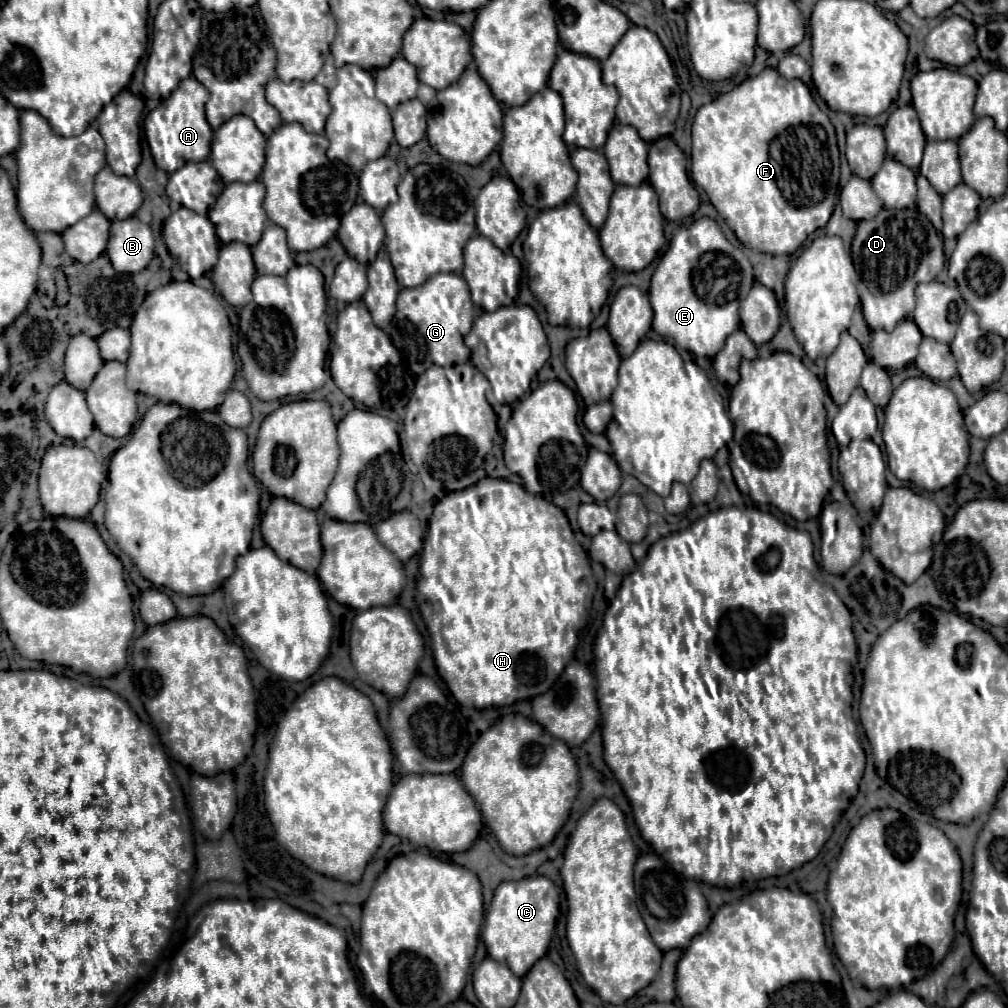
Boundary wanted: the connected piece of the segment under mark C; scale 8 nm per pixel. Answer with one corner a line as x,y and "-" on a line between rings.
525,877
521,881
505,881
495,889
491,907
485,915
483,941
491,959
505,963
517,977
523,977
537,959
547,953
551,933
560,915
559,893
547,877

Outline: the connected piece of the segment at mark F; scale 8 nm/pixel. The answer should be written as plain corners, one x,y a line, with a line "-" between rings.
767,67
733,91
703,105
693,119
691,179
703,187
713,207
745,247
771,255
791,255
815,229
825,227
833,213
833,193
839,185
837,137
829,117
813,103
801,79
787,81
777,69

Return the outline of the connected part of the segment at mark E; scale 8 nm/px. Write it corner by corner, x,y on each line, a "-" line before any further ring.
709,217
695,219
693,223
681,225
675,229
673,239
669,243
667,253
661,257
653,277
651,277
651,289
649,289
649,301
653,307
652,329
659,335
673,341
677,347
697,355
697,357
713,357
721,349
721,343
725,343
727,335
731,335
739,327
739,299
733,299
725,305
707,305
701,301
691,283
691,269
697,265
699,257
707,251
721,251
737,261
739,269
751,269
749,261
745,259
743,251
733,247
717,221

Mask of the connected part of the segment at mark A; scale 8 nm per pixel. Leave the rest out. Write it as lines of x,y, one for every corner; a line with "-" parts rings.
195,77
183,79
173,95
163,100
161,106
152,110
144,120
144,132
155,164
167,173
181,167
181,163
201,163
209,157
211,149
211,127
205,119
205,103
209,91
197,83

